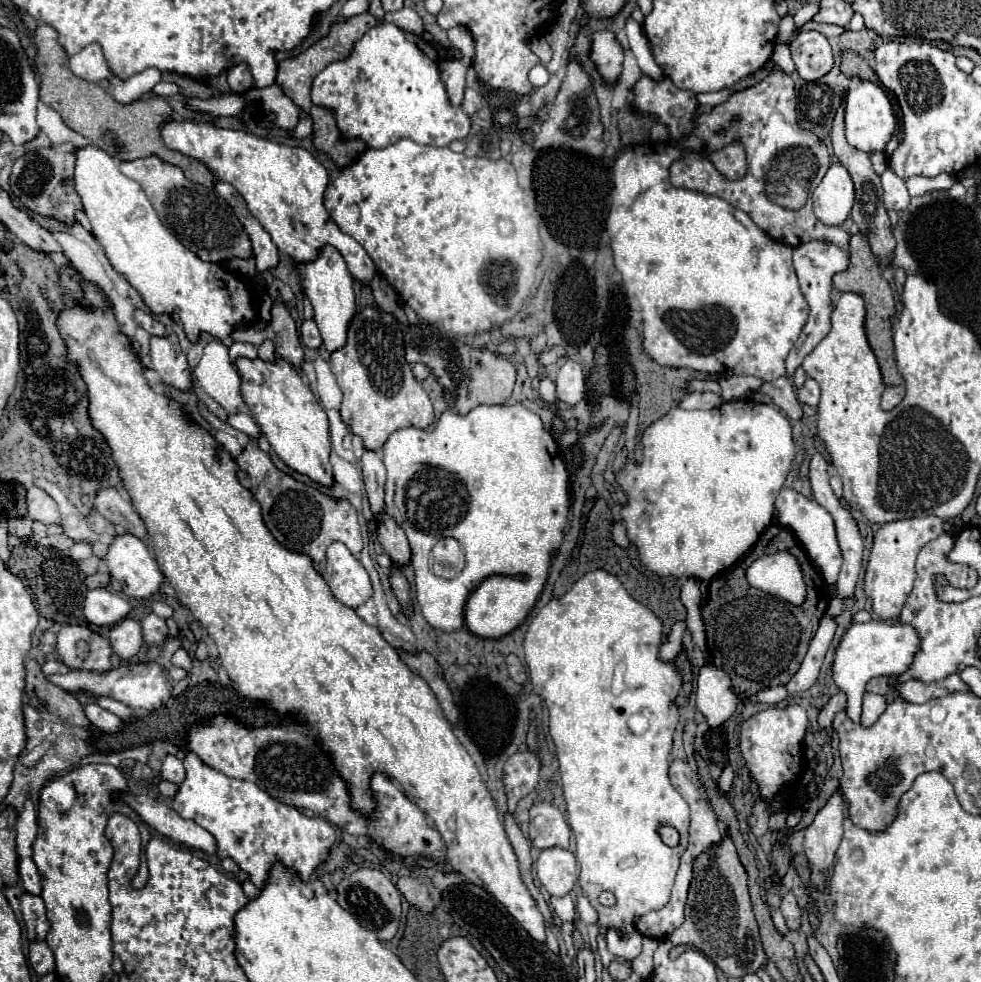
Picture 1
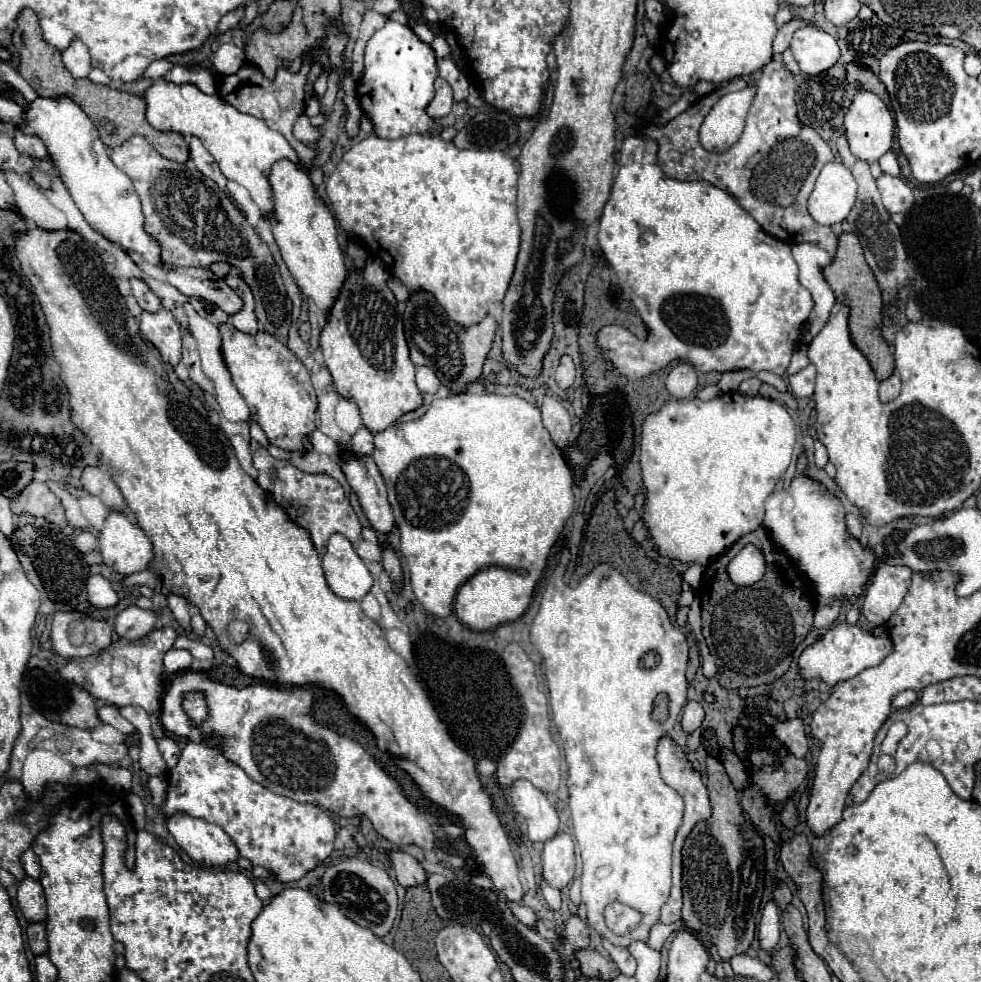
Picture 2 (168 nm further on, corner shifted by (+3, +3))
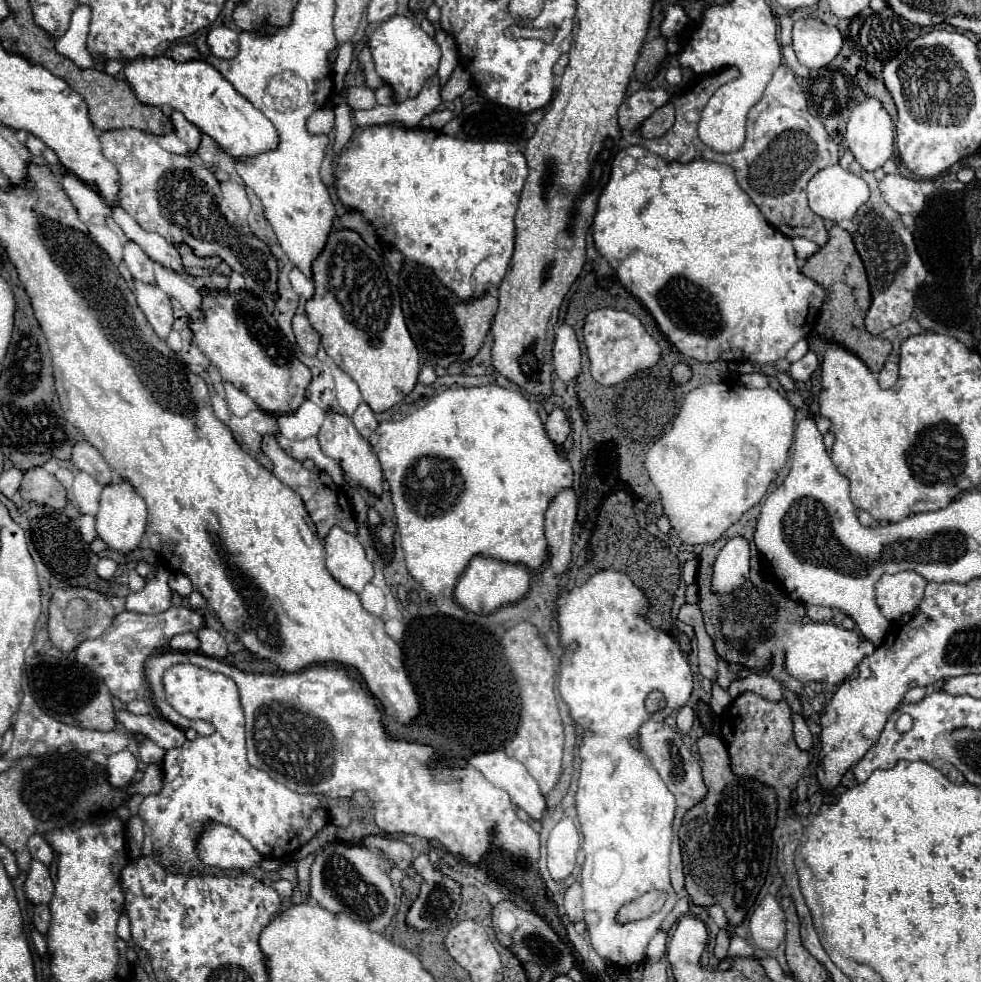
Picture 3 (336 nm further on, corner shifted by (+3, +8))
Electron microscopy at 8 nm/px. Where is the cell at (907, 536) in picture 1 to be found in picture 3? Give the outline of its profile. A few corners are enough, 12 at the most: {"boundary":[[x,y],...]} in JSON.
{"boundary":[[915,571],[883,575],[877,605],[895,621],[917,609],[927,579]]}

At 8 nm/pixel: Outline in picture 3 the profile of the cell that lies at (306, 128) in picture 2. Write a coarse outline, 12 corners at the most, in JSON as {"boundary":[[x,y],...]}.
{"boundary":[[333,107],[315,111],[307,121],[313,135],[335,127]]}

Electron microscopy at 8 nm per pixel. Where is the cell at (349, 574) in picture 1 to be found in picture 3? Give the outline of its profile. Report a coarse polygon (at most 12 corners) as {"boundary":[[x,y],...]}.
{"boundary":[[333,527],[325,537],[327,569],[361,593],[373,565],[353,533]]}

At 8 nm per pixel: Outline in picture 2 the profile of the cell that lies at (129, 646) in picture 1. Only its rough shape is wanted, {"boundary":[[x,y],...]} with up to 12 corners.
{"boundary":[[129,606],[115,618],[119,638],[143,638],[155,612]]}

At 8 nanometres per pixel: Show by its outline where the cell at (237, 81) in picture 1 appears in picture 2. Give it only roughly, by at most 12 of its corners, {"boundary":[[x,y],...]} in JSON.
{"boundary":[[221,44],[213,56],[219,74],[237,74],[245,50]]}

